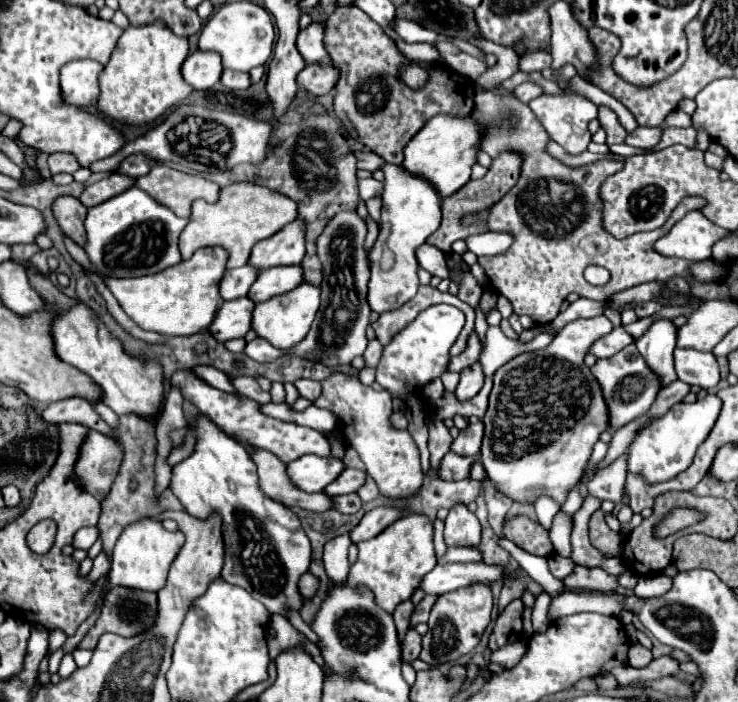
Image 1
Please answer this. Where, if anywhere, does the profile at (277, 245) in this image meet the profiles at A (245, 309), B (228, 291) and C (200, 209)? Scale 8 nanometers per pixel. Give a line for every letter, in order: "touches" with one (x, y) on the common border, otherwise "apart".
A: apart
B: touches (253, 267)
C: touches (268, 237)

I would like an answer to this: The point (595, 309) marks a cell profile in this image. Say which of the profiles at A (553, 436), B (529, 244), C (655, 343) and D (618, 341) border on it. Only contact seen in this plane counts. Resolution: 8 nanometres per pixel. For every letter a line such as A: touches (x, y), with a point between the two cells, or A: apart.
A: touches (577, 319)
B: touches (593, 299)
C: apart
D: apart

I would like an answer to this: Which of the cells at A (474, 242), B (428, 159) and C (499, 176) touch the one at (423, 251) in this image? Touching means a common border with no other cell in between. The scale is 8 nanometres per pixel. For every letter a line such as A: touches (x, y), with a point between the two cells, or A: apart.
A: apart
B: apart
C: touches (436, 247)

